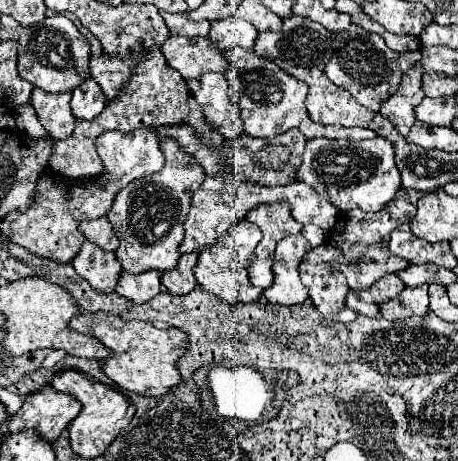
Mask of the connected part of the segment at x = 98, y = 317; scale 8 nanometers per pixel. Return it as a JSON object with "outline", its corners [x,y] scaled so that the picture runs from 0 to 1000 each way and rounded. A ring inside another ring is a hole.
{"outline":[[[179,679],[153,701],[166,718],[183,718],[245,757],[245,774],[227,783],[223,805],[271,848],[349,861],[397,831],[389,779],[410,761],[410,727],[384,709],[341,709],[314,696],[271,696],[240,679]]]}

